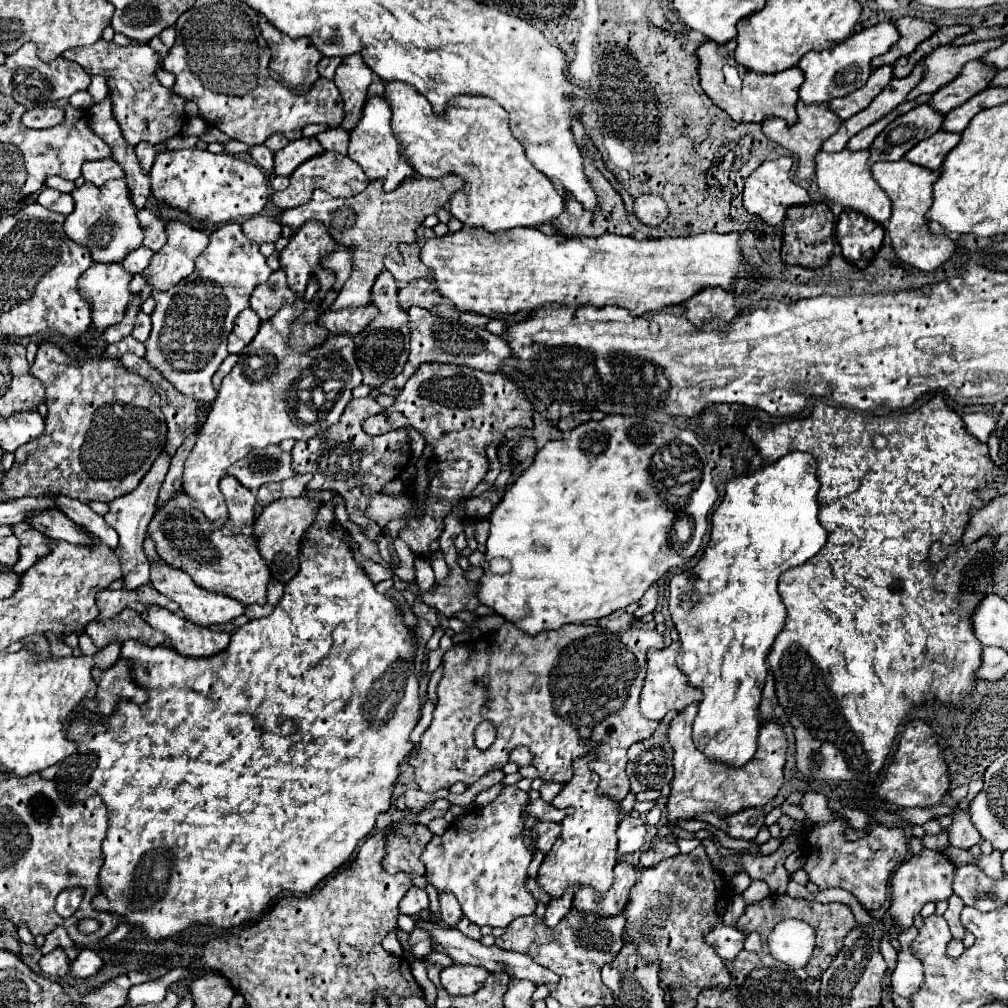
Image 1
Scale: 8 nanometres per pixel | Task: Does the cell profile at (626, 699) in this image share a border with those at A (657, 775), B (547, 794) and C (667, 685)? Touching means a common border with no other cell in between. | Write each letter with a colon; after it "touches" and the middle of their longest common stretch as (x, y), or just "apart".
A: touches (627, 754)
B: touches (555, 781)
C: touches (643, 684)

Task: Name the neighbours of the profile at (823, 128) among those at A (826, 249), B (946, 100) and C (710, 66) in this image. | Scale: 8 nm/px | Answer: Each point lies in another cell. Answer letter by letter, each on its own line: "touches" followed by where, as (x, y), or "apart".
A: apart
B: apart
C: touches (785, 118)

